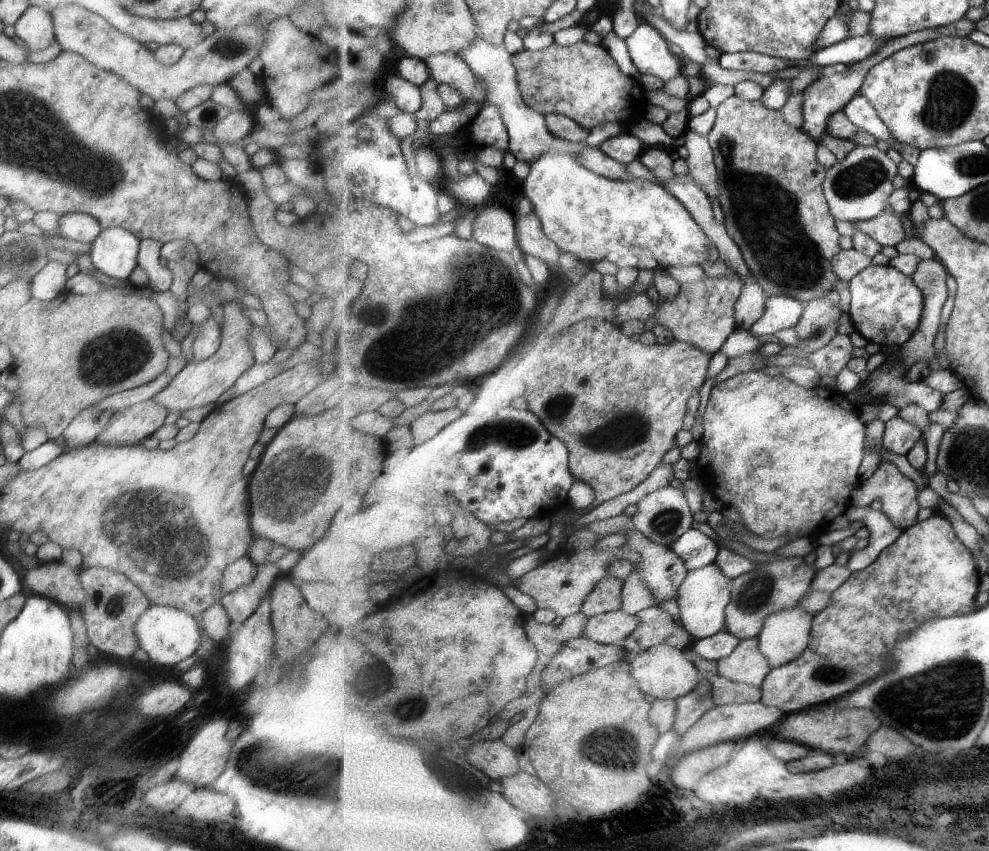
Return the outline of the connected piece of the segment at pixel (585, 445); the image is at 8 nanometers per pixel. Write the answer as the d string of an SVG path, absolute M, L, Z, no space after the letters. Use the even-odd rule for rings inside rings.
M588 318L568 327L542 356L540 372L536 372L536 380L532 380L532 388L526 394L530 410L571 448L572 472L577 480L595 489L594 505L600 506L606 500L638 488L664 464L664 454L677 446L676 437L684 430L688 400L694 394L700 394L708 380L708 367L714 354L680 340L665 345L651 338L634 340L613 321Z

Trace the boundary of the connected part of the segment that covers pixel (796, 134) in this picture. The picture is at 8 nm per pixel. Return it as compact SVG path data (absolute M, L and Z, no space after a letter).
M734 95L717 109L716 126L707 137L712 142L721 175L720 203L726 212L725 224L742 248L754 279L768 298L791 294L806 304L816 298L827 298L840 282L832 260L844 248L837 218L824 188L829 169L819 160L820 145L804 128L795 128L786 122L781 110L768 108L762 98L748 101Z

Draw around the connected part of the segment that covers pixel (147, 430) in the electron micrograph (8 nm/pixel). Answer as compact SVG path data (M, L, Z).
M148 399L115 412L95 441L102 446L140 445L141 440L152 436L160 426L164 426L167 416L167 408Z

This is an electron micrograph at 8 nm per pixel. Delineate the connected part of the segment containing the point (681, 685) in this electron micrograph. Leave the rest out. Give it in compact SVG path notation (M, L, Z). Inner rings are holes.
M659 644L637 655L636 660L631 661L632 674L638 682L638 686L655 699L679 699L690 694L699 687L704 678L704 672L694 663L694 656L685 650L675 646Z

